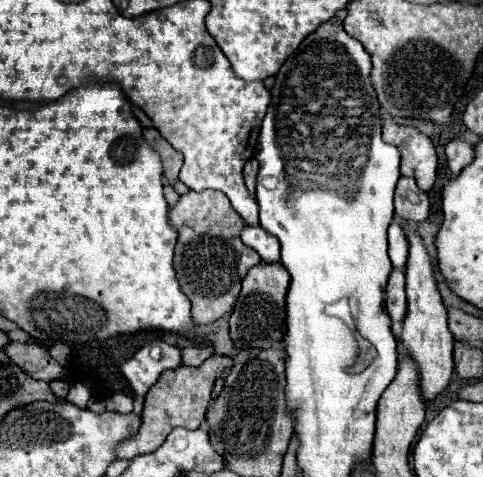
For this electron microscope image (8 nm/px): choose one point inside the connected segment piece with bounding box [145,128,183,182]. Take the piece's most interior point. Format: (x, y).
(172, 159)

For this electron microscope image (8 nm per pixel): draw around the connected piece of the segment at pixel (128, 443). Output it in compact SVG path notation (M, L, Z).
M211 356L197 368L179 366L173 370L165 370L159 376L157 384L147 392L145 406L143 406L143 424L141 424L139 432L135 436L131 436L129 440L123 440L123 444L117 444L117 448L115 448L117 460L121 460L121 458L129 460L137 454L155 452L165 442L167 434L177 426L197 430L201 426L201 422L205 420L213 384L225 372L225 368L231 366L231 362L233 362L231 356Z

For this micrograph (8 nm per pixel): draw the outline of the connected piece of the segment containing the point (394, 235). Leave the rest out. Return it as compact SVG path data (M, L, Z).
M391 222L389 226L389 258L397 270L405 270L407 264L407 238L399 222Z

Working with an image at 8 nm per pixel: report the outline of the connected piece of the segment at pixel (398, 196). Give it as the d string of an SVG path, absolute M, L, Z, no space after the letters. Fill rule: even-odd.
M401 176L395 190L395 212L397 216L413 222L421 222L429 214L429 198L421 192L413 178Z

